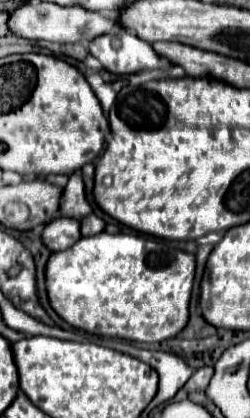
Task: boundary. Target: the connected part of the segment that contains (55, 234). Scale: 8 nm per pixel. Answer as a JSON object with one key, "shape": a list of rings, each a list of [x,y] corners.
{"shape":[[[54,217],[54,221],[42,229],[42,243],[50,251],[64,251],[72,247],[80,237],[80,223],[68,217]]]}

